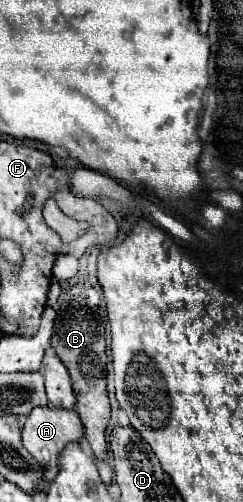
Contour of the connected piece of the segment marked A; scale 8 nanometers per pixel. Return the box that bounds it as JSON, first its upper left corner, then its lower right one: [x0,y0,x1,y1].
[21,407,83,485]

